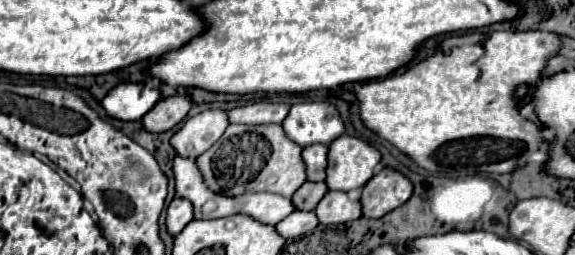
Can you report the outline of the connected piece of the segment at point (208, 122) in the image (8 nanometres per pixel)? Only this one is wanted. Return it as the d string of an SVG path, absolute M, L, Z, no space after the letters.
M207 109L191 119L171 137L171 145L181 157L199 157L205 153L229 127L229 117L223 109Z

